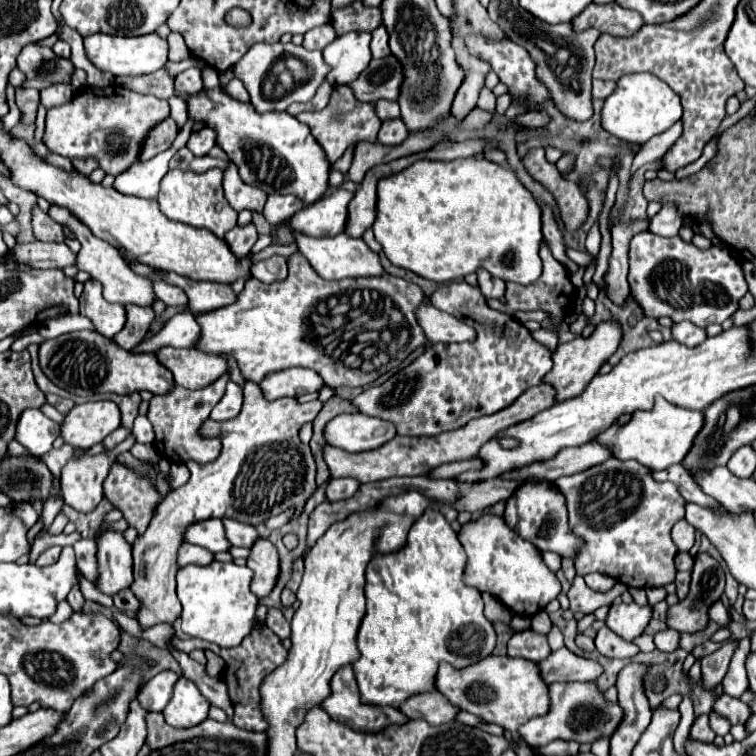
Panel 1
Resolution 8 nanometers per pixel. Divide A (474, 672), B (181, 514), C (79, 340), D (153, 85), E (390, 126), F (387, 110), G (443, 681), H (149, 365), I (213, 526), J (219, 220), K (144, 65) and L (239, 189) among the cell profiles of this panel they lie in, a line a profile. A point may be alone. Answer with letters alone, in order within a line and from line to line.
A G
B
C H
D
E
F
I
J
K
L

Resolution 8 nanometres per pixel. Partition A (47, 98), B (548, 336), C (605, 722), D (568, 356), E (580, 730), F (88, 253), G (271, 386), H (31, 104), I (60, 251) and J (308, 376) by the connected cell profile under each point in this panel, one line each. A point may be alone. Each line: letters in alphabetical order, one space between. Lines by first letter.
A
B
C E
D
F
G J
H
I

